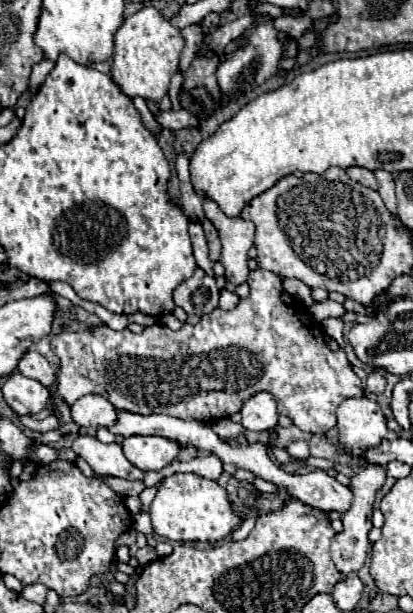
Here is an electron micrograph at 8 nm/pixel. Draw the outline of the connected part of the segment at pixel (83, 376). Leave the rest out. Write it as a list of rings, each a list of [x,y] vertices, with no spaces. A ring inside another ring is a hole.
[[[251,270],[249,274],[249,280],[247,280],[251,292],[247,298],[241,298],[237,308],[233,310],[221,310],[221,308],[215,308],[211,314],[205,314],[201,316],[199,324],[191,326],[191,324],[185,324],[181,330],[171,330],[167,328],[165,324],[153,324],[153,326],[147,326],[141,334],[133,334],[129,328],[121,330],[121,332],[115,332],[111,330],[109,326],[95,326],[95,328],[89,328],[87,332],[61,332],[57,336],[51,338],[51,348],[53,352],[59,356],[61,360],[61,368],[59,368],[59,374],[57,374],[57,390],[55,394],[61,396],[69,406],[85,396],[85,394],[103,394],[103,398],[107,398],[115,408],[119,410],[127,410],[127,412],[135,412],[135,414],[167,414],[167,416],[175,416],[175,418],[181,418],[181,420],[201,420],[201,422],[213,422],[215,418],[229,418],[231,414],[239,412],[243,408],[243,402],[247,402],[247,398],[251,398],[253,394],[257,392],[269,392],[275,396],[277,400],[277,406],[279,406],[279,414],[287,416],[293,420],[293,424],[305,432],[311,432],[311,434],[327,434],[335,422],[337,422],[337,408],[339,404],[345,400],[345,398],[351,398],[351,396],[363,396],[363,386],[361,386],[361,380],[357,378],[357,374],[353,372],[349,360],[347,360],[347,354],[345,350],[331,350],[325,342],[325,334],[323,334],[323,328],[321,324],[315,324],[307,318],[305,312],[295,312],[295,300],[283,290],[283,282],[277,274],[273,272],[267,272],[267,270]]]

